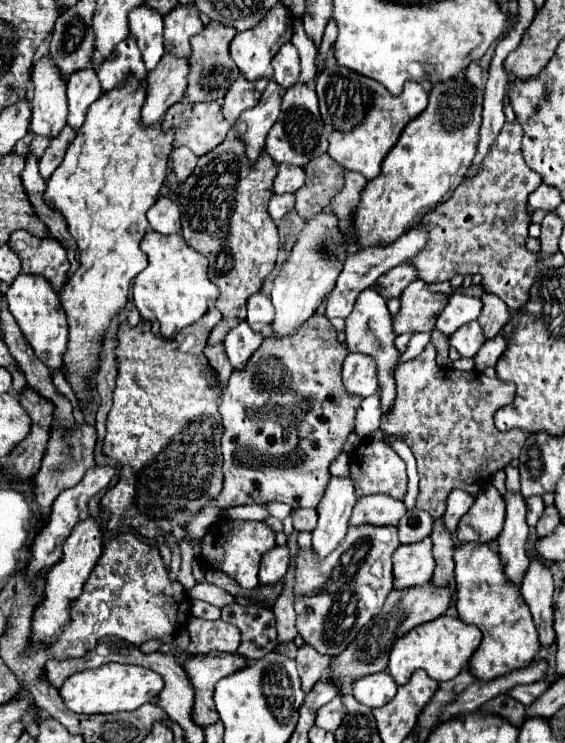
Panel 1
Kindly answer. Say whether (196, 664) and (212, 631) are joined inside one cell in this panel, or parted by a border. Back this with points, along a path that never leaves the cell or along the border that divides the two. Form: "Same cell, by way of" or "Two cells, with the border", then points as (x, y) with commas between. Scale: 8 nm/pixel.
Two cells, with the border (193, 653), (208, 655), (212, 652), (223, 652), (230, 654), (237, 652)

